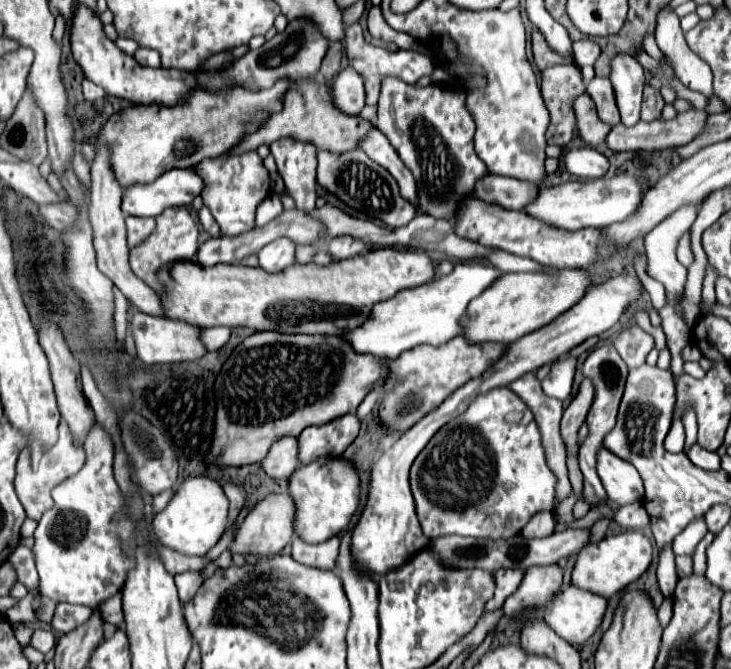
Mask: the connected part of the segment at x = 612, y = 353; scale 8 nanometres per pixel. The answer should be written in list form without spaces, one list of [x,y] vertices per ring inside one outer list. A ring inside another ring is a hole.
[[[604,343],[604,345],[598,345],[596,349],[590,351],[590,355],[586,357],[584,361],[584,377],[592,379],[594,383],[594,389],[596,389],[596,397],[594,397],[594,403],[590,407],[590,413],[588,413],[588,437],[580,443],[580,453],[578,453],[578,461],[580,461],[580,471],[584,475],[584,491],[582,491],[582,497],[588,501],[588,503],[598,503],[602,499],[606,499],[606,491],[600,483],[600,477],[596,473],[596,455],[602,447],[602,441],[604,437],[608,435],[608,431],[614,429],[616,425],[616,413],[618,413],[618,405],[620,405],[620,399],[622,399],[622,391],[624,391],[624,381],[626,381],[626,375],[628,375],[628,369],[626,369],[626,363],[622,361],[622,357],[618,355],[618,351],[614,349],[612,343]]]

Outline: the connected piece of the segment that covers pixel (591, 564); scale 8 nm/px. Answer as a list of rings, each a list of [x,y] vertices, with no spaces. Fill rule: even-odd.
[[[624,531],[620,535],[602,539],[598,543],[586,545],[574,563],[572,585],[578,589],[588,589],[606,599],[624,591],[632,581],[636,581],[652,561],[652,543],[638,531]]]

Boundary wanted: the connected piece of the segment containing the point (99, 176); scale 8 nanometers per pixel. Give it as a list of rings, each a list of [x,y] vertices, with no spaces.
[[[100,147],[98,149],[98,157],[92,163],[92,185],[90,185],[90,207],[88,207],[88,219],[94,231],[94,251],[96,251],[96,263],[98,269],[112,279],[112,283],[126,295],[126,299],[130,299],[130,303],[134,307],[138,307],[140,311],[148,313],[148,315],[162,315],[162,305],[160,305],[160,297],[148,287],[144,285],[144,281],[140,281],[130,265],[128,265],[128,245],[126,245],[126,225],[124,225],[124,213],[120,209],[122,203],[122,187],[118,185],[118,181],[114,179],[114,173],[108,165],[108,149]]]

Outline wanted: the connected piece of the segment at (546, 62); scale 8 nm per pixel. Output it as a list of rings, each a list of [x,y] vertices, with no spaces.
[[[534,31],[534,35],[532,35],[532,51],[534,51],[534,61],[536,61],[538,69],[546,69],[550,65],[566,63],[564,57],[560,57],[558,53],[552,53],[552,49],[548,49],[548,43],[540,31]]]

